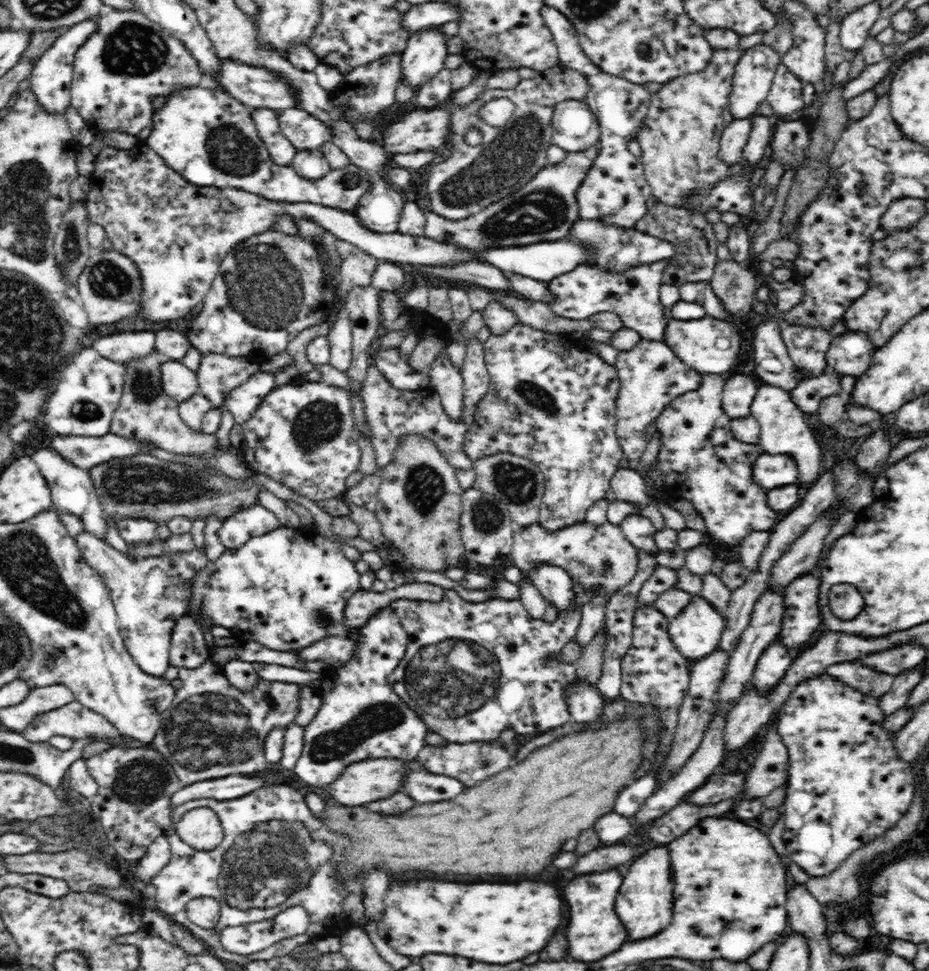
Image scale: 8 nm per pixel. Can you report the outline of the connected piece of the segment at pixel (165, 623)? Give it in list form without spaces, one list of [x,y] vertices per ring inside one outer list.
[[[89,532],[74,536],[82,558],[104,579],[112,599],[123,644],[146,675],[164,677],[169,663],[169,648],[175,622],[186,615],[190,588],[198,572],[208,564],[204,550],[174,552],[145,559],[130,559],[105,540]]]

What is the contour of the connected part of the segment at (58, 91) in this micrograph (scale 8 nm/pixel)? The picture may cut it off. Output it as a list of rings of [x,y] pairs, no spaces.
[[[100,16],[63,29],[60,36],[54,41],[54,44],[51,44],[35,62],[32,72],[29,74],[29,81],[30,89],[35,94],[33,103],[39,110],[45,111],[50,115],[64,115],[66,108],[71,106],[70,87],[75,52],[86,38],[94,32],[94,29],[98,28],[98,20],[100,20]]]

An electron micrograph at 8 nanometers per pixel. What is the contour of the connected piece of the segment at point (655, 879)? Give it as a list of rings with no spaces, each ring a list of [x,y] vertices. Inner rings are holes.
[[[664,846],[648,850],[640,858],[631,862],[628,874],[618,889],[614,910],[620,922],[628,930],[630,940],[650,938],[662,932],[671,923],[673,916],[673,870],[669,851]]]

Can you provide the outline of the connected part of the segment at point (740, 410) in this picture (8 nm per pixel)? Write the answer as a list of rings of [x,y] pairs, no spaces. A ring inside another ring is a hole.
[[[736,373],[725,375],[721,407],[726,417],[732,420],[751,415],[750,406],[752,406],[756,392],[758,392],[758,386],[750,375]]]

